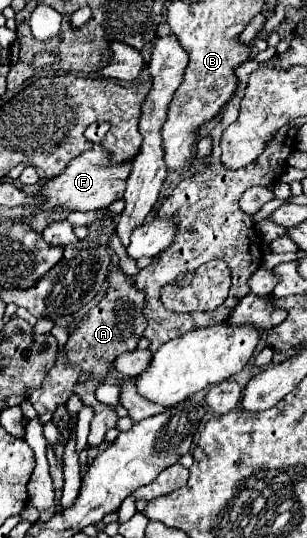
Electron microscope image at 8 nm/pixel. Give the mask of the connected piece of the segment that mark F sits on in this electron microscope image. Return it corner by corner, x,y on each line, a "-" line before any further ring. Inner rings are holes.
103,145
91,147
89,151
81,153
77,159
73,159
61,175
57,175
55,179
49,179
49,183
45,183
41,187
41,193
45,195
47,203
39,207
41,215
33,221
27,221
27,223
31,223
31,227
35,227
37,231
43,231
49,223
67,219
69,211
75,211
75,209
89,209
89,211
107,209
113,201
123,199
125,183
127,183
131,169
133,169
133,161
111,165
111,153
-
55,205
61,205
61,211
53,211

